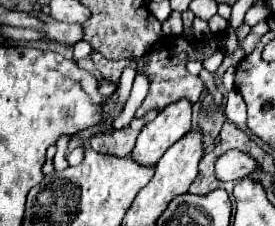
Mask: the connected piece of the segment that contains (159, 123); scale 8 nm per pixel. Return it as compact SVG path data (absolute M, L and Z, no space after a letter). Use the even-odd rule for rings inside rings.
M178 99L164 107L154 121L150 121L138 135L136 147L130 153L142 165L154 165L164 151L184 137L192 127L192 103Z

